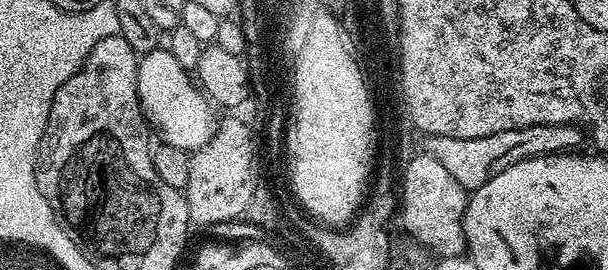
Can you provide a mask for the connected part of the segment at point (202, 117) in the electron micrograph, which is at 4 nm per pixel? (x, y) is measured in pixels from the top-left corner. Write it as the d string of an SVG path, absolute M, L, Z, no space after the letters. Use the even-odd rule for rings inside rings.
M160 46L150 53L141 55L139 62L140 108L144 112L145 121L154 129L155 135L157 132L163 143L181 148L187 153L206 146L206 142L210 142L212 133L216 131L218 124L215 119L212 121L213 105L194 83L189 69L178 66L174 54L170 54Z

